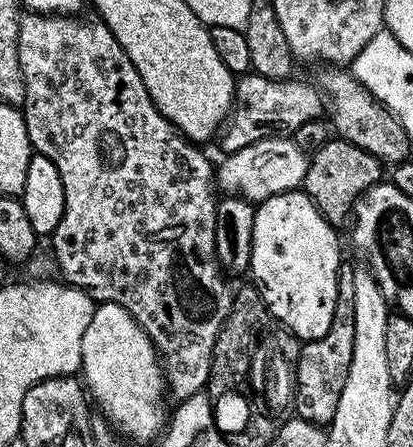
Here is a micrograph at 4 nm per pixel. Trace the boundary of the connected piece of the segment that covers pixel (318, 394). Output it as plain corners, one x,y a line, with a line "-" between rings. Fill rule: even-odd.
347,273
340,274
339,296
335,302
333,325
323,339
304,342
299,348
299,359
294,364
294,414
311,423
327,425
334,417
338,398
349,373
350,358
353,357
354,311
353,281

